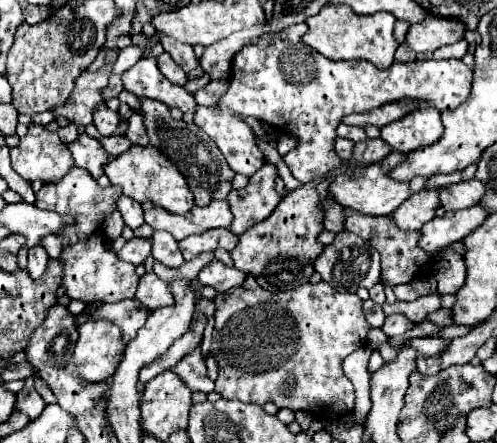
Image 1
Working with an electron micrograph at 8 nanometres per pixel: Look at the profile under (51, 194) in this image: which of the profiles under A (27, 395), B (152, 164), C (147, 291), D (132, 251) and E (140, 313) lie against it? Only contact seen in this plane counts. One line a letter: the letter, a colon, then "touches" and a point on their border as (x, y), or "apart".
A: apart
B: touches (119, 186)
C: touches (137, 287)
D: touches (124, 260)
E: touches (117, 301)

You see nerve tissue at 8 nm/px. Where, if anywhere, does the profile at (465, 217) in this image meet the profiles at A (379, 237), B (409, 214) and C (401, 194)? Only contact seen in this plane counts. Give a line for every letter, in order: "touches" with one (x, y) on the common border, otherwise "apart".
A: touches (421, 247)
B: touches (426, 223)
C: apart

